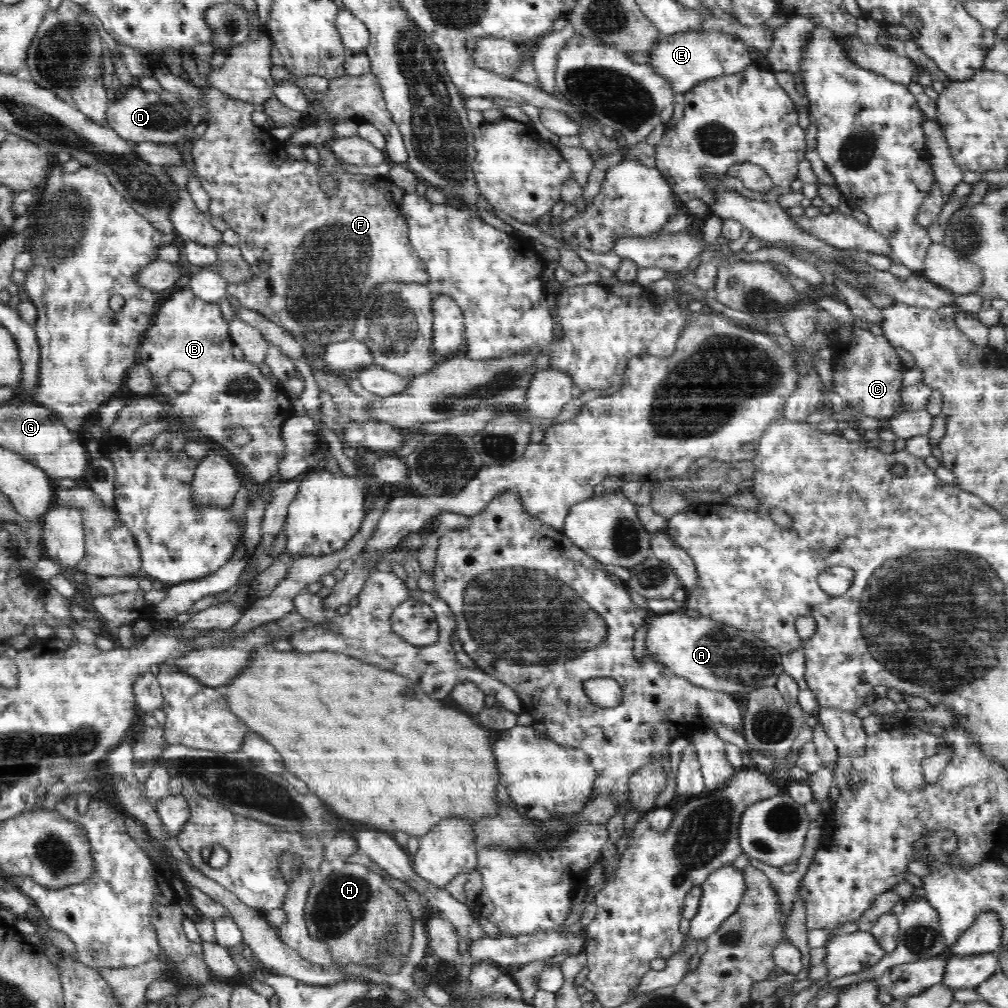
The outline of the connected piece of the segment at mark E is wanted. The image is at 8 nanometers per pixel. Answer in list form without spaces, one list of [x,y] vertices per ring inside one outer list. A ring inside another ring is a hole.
[[[692,30],[687,33],[664,35],[656,48],[648,53],[654,73],[668,79],[674,94],[692,90],[702,80],[712,80],[718,76],[730,76],[746,70],[754,58],[761,58],[761,52],[749,46],[738,36],[731,34],[708,34],[708,31]]]

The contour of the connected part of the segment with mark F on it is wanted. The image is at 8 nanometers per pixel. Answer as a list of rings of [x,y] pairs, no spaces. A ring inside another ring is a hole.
[[[162,63],[156,66],[154,77],[162,88],[175,94],[188,109],[197,109],[202,115],[208,109],[208,128],[202,138],[194,142],[192,158],[196,177],[210,199],[209,214],[222,218],[238,234],[238,249],[244,261],[253,267],[252,270],[262,260],[271,265],[259,281],[228,284],[227,294],[237,298],[242,307],[258,311],[270,322],[289,330],[296,339],[305,338],[311,345],[327,347],[352,338],[350,332],[354,330],[356,316],[378,284],[417,282],[430,285],[430,275],[410,243],[409,228],[401,213],[407,193],[396,187],[388,177],[345,172],[341,168],[344,161],[330,146],[319,148],[321,162],[318,164],[298,161],[286,153],[284,143],[276,142],[268,130],[253,124],[252,113],[256,106],[252,103],[228,97],[214,87],[196,87],[185,76],[170,73]],[[322,167],[339,180],[337,196],[326,197],[320,189],[318,170]]]

